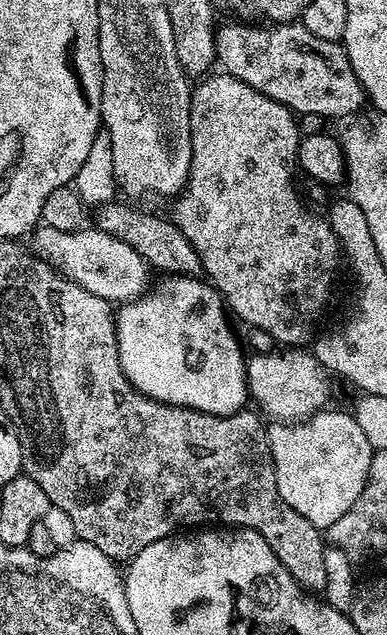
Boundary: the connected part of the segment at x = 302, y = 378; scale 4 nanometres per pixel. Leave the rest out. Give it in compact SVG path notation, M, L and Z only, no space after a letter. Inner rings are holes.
M285 347L277 352L281 353L257 353L248 358L245 370L250 398L254 402L257 400L256 408L273 421L302 421L312 413L320 413L330 404L330 378L326 369L319 364L312 352L304 348Z

